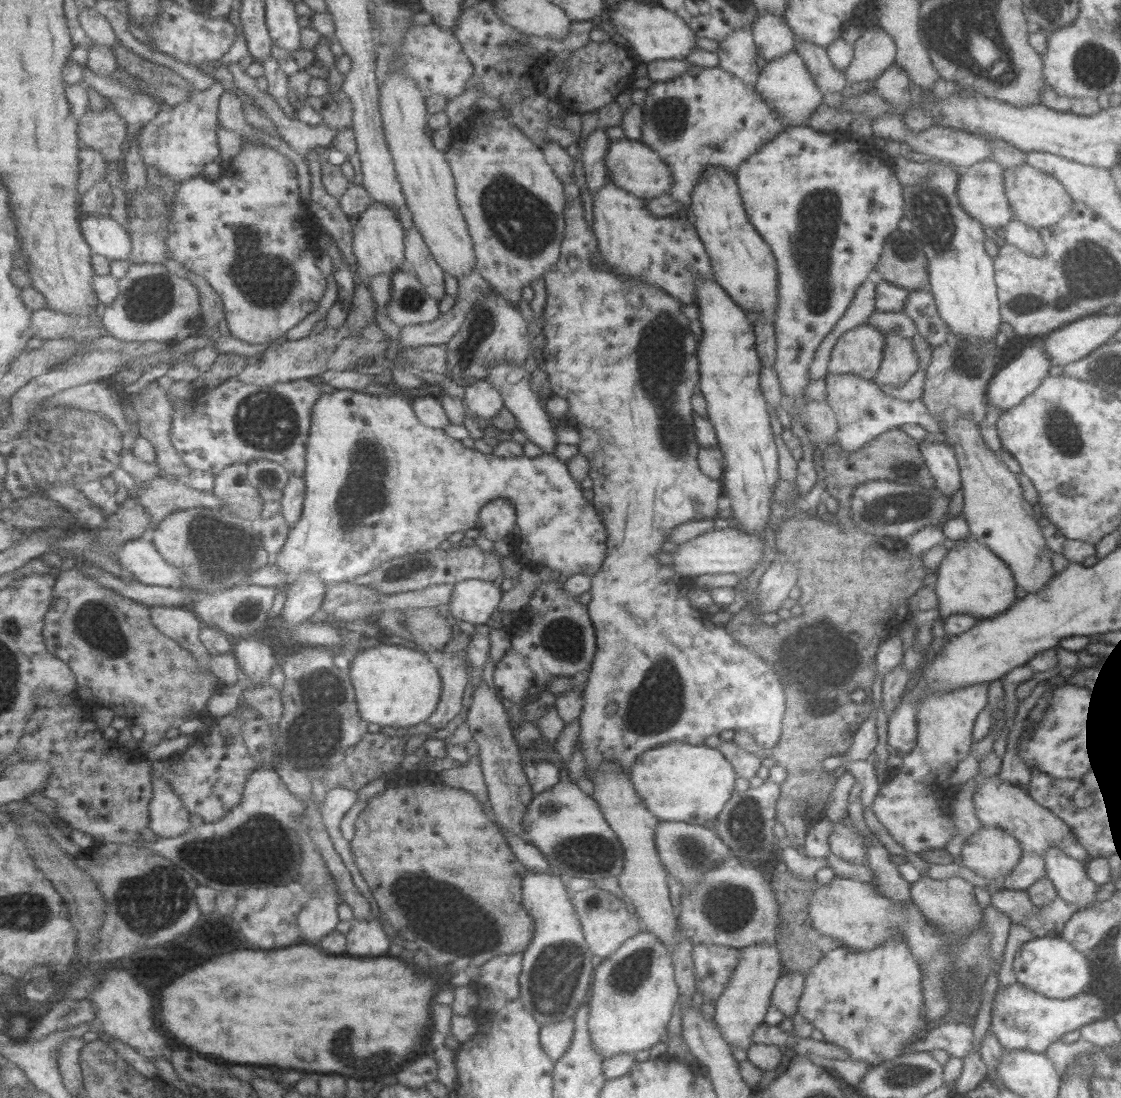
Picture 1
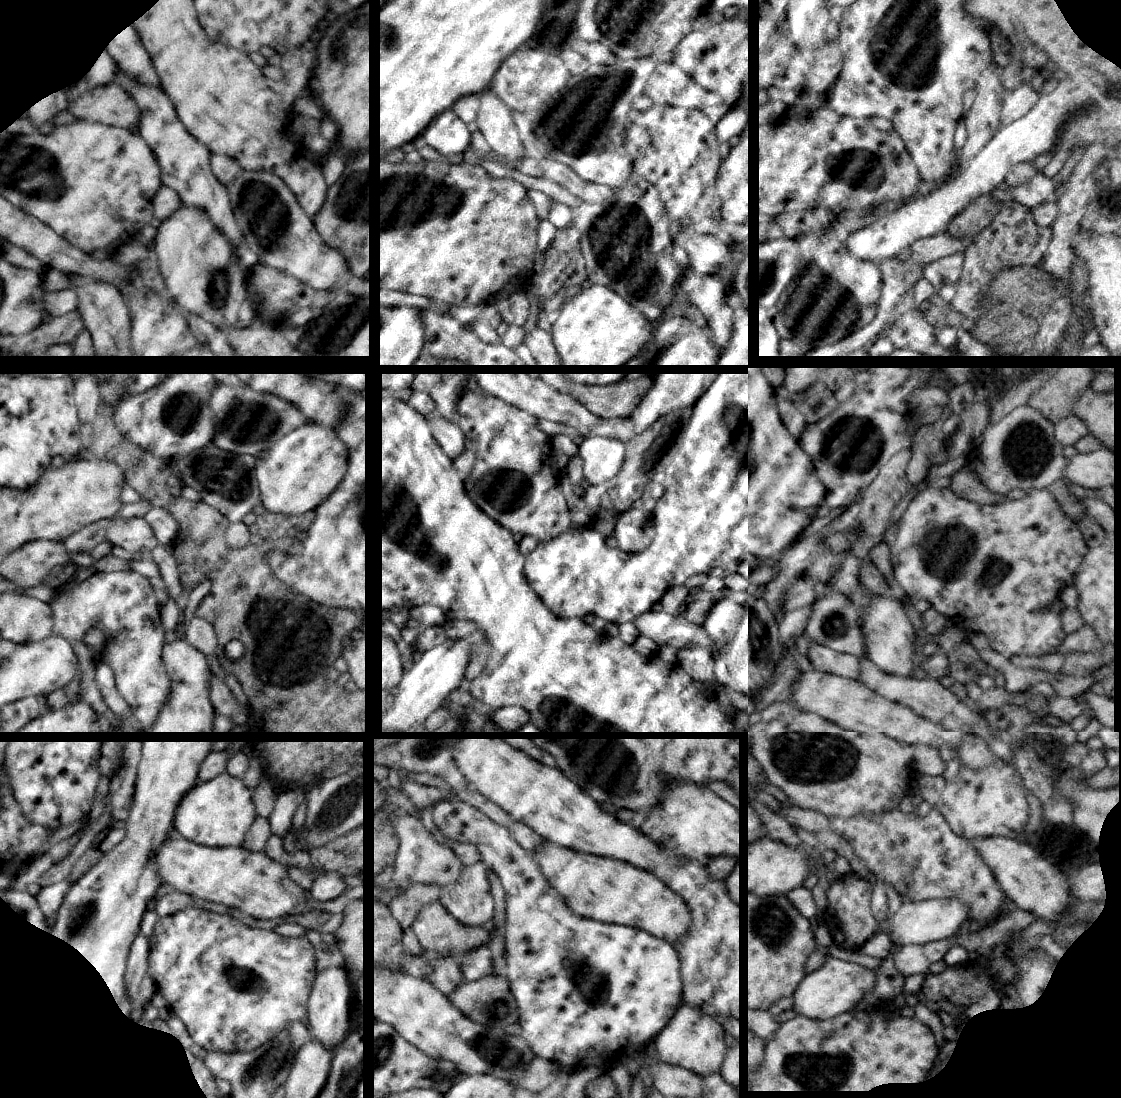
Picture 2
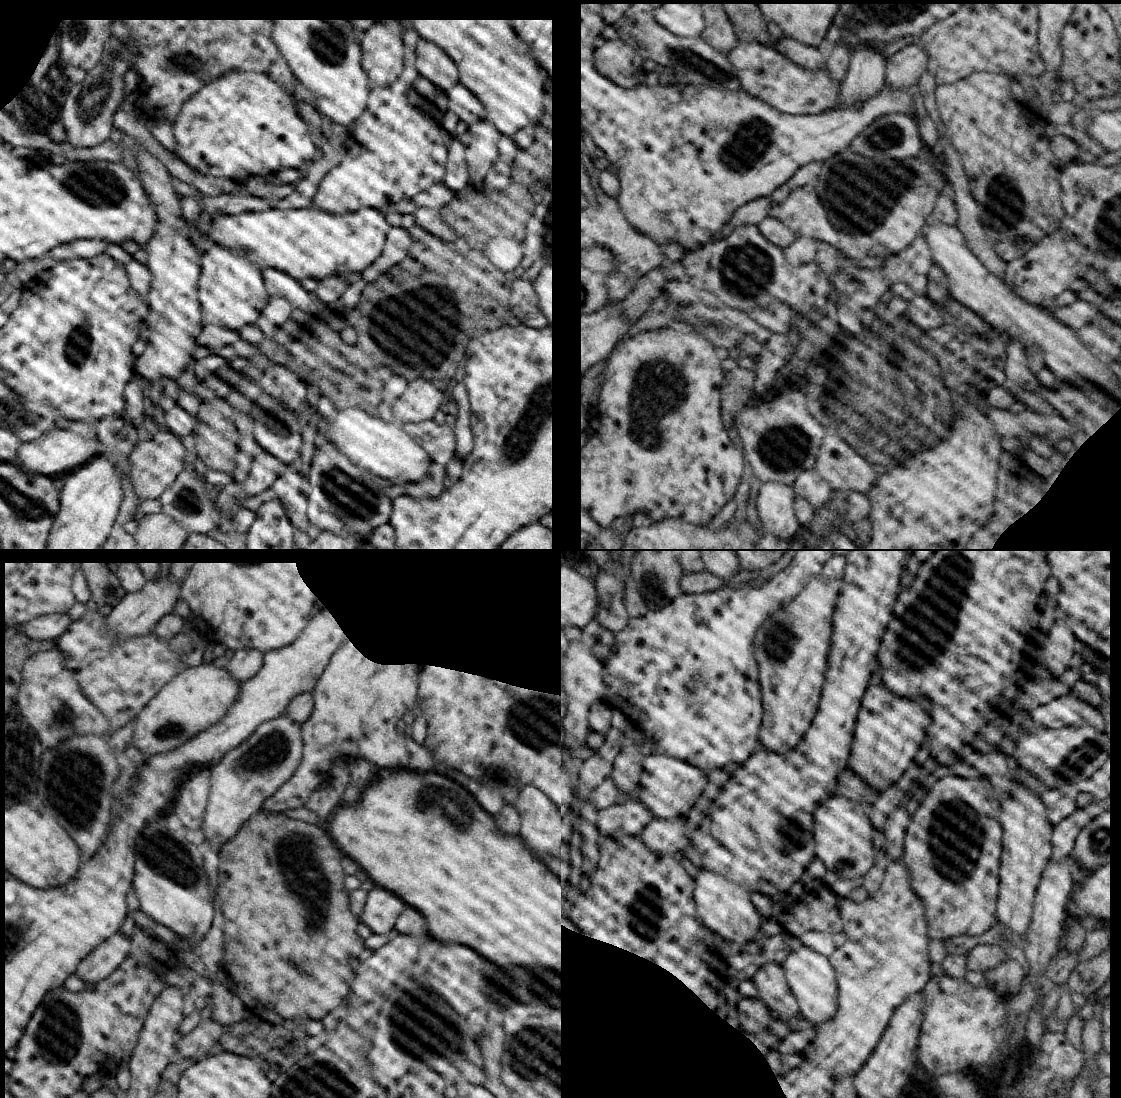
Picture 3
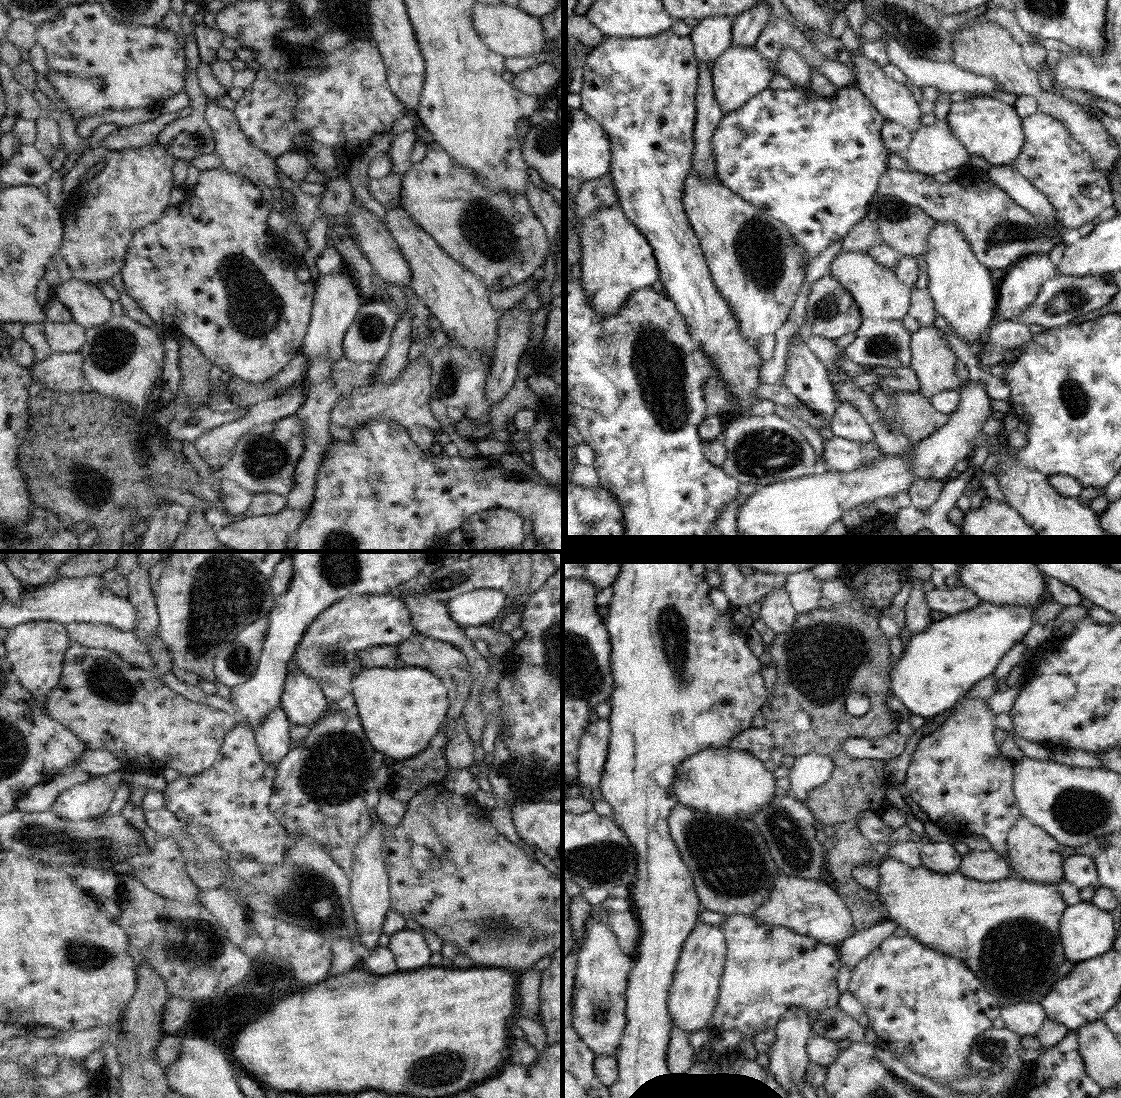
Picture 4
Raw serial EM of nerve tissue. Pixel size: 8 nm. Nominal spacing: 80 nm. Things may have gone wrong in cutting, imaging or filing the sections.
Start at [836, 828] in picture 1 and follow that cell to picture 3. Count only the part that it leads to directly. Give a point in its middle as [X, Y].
[481, 155]

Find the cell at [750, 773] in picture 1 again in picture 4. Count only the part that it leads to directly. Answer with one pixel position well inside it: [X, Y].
[757, 741]

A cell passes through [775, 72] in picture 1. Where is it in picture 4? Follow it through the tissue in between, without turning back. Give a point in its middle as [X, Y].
[736, 77]

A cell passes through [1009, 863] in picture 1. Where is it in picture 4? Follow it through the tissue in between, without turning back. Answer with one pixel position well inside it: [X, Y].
[1032, 856]

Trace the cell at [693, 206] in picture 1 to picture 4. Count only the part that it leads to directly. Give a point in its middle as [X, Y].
[752, 258]

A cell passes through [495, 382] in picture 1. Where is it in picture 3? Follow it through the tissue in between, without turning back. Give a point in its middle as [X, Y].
[1059, 644]

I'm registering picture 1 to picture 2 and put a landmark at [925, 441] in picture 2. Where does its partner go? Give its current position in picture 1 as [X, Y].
[213, 377]

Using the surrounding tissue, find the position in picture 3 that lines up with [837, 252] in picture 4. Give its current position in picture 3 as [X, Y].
[720, 585]

